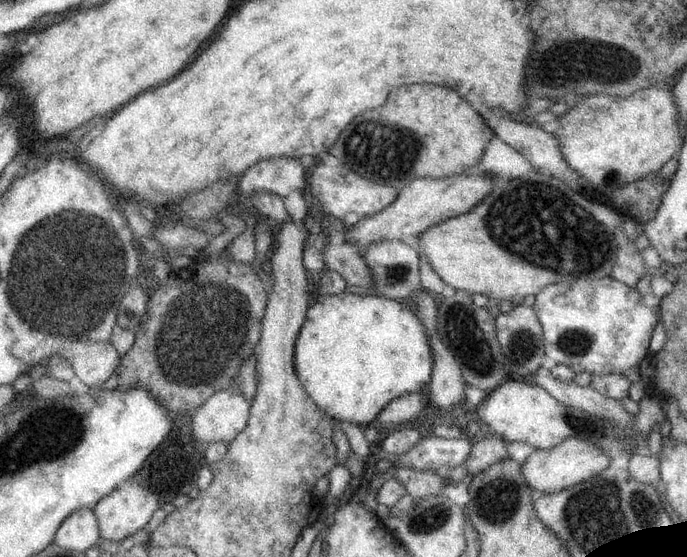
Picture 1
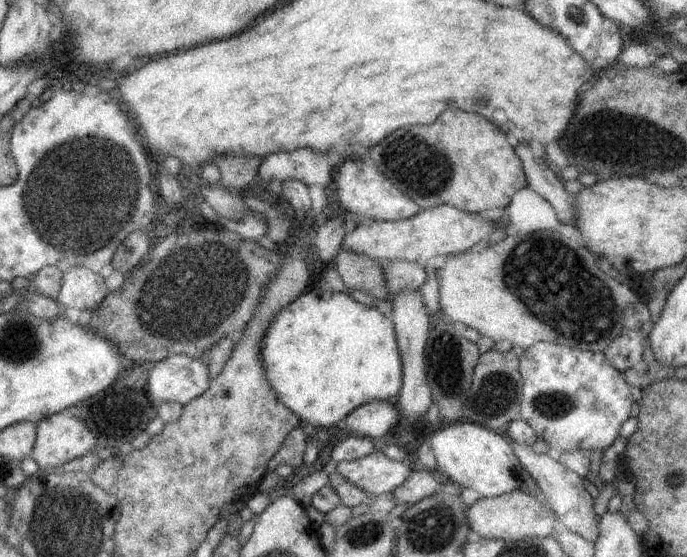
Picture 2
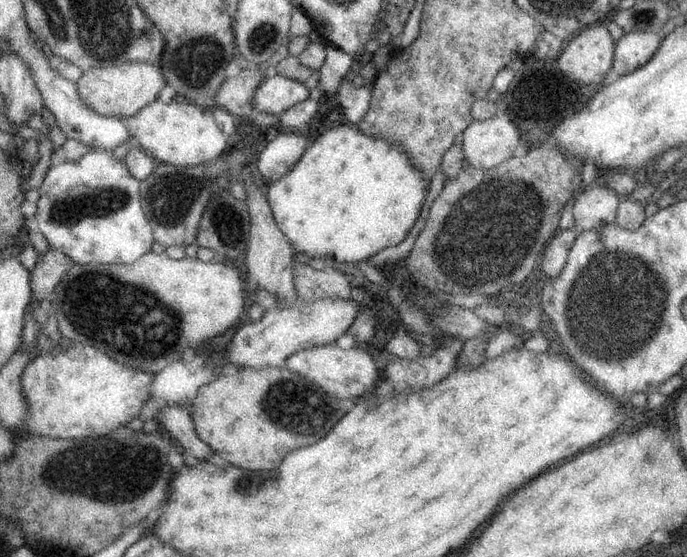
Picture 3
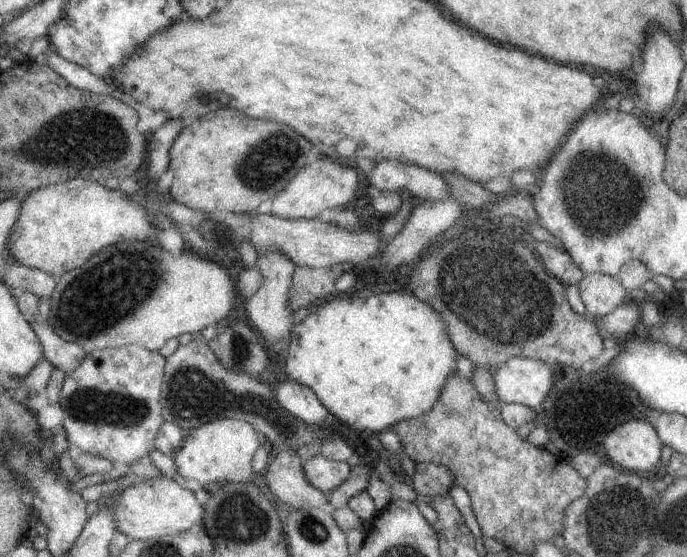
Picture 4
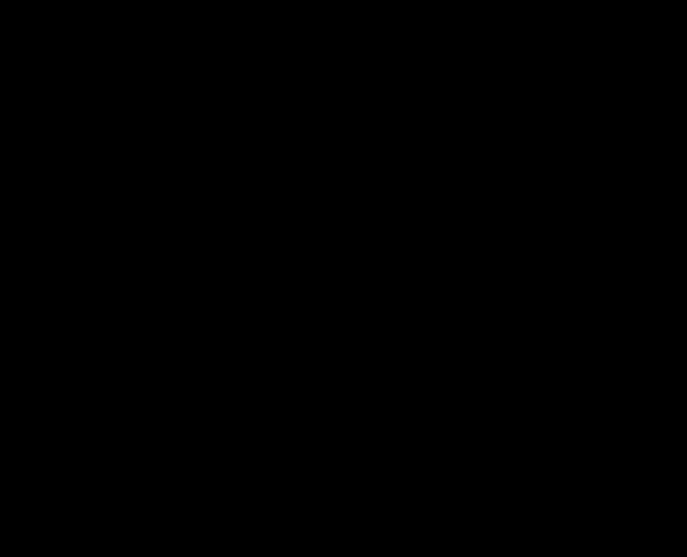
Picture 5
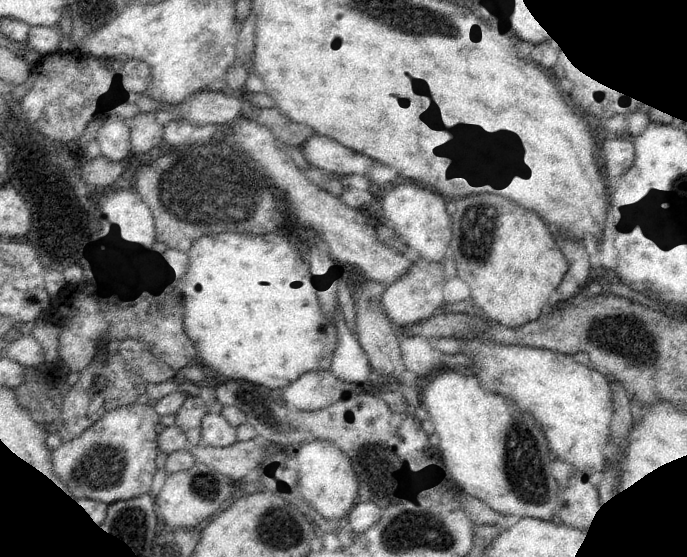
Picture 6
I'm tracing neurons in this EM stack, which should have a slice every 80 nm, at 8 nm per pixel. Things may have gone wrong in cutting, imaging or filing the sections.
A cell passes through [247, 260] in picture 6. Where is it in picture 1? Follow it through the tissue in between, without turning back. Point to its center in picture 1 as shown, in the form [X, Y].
[354, 355]

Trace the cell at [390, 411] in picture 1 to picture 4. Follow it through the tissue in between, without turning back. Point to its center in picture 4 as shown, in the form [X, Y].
[300, 400]

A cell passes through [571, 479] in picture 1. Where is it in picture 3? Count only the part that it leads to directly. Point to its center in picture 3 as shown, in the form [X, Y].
[119, 90]

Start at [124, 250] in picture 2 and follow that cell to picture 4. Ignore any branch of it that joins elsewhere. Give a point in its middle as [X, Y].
[561, 266]

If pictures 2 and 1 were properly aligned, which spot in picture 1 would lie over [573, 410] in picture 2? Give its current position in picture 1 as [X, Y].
[601, 339]

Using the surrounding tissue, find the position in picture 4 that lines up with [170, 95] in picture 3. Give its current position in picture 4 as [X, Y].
[213, 495]

